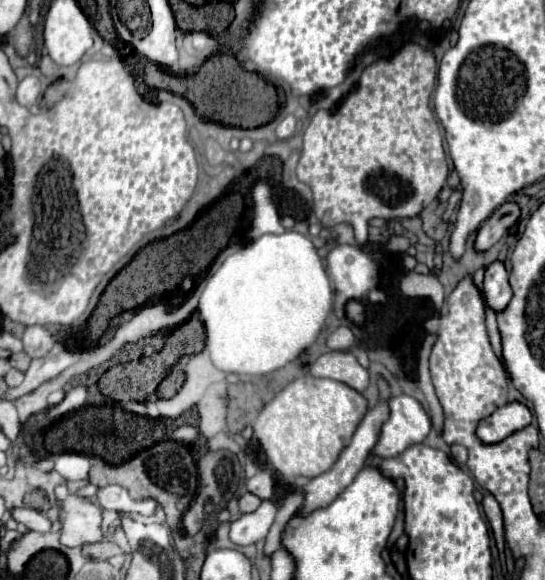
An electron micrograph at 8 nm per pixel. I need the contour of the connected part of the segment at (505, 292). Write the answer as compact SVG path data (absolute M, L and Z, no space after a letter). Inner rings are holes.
M493 261L485 269L485 297L493 311L505 309L511 299L511 287L507 281L507 269L501 261Z

